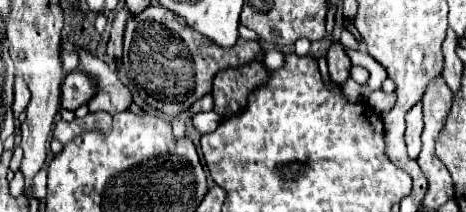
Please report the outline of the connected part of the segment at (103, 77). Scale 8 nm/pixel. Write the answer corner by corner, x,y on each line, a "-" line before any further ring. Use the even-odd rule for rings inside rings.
79,48
79,58
81,58
79,68
83,68
83,72
91,74
99,84
97,94
89,102
89,110
105,110
111,116
121,110
127,110
131,104
131,92
109,70
109,66
105,62
101,62
99,58
91,56
89,52
85,52
83,48

